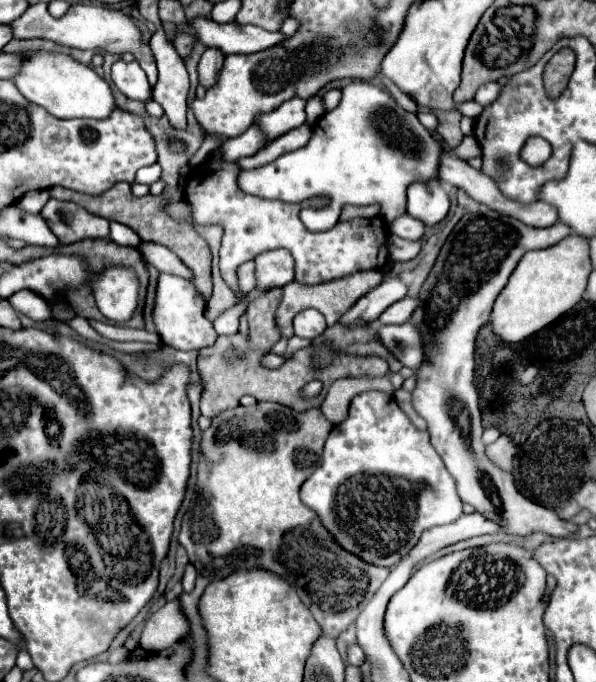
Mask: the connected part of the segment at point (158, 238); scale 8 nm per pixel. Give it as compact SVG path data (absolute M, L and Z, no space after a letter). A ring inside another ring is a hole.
M120 182L120 184L114 184L110 190L102 192L100 196L92 196L92 194L80 194L76 190L66 190L62 186L54 186L48 190L52 198L58 198L58 200L74 200L76 204L80 204L82 208L86 208L88 212L96 214L96 216L102 216L106 220L114 220L114 222L120 222L124 226L130 226L132 230L136 230L136 234L140 236L142 242L170 242L170 248L176 252L177 256L182 262L192 270L193 284L200 294L208 301L212 294L212 280L211 280L211 261L212 255L208 244L192 230L192 226L188 222L176 222L172 218L166 216L164 212L164 206L168 202L176 202L182 198L180 190L178 188L172 188L166 196L144 196L144 198L132 198L130 194L130 184L126 182Z

